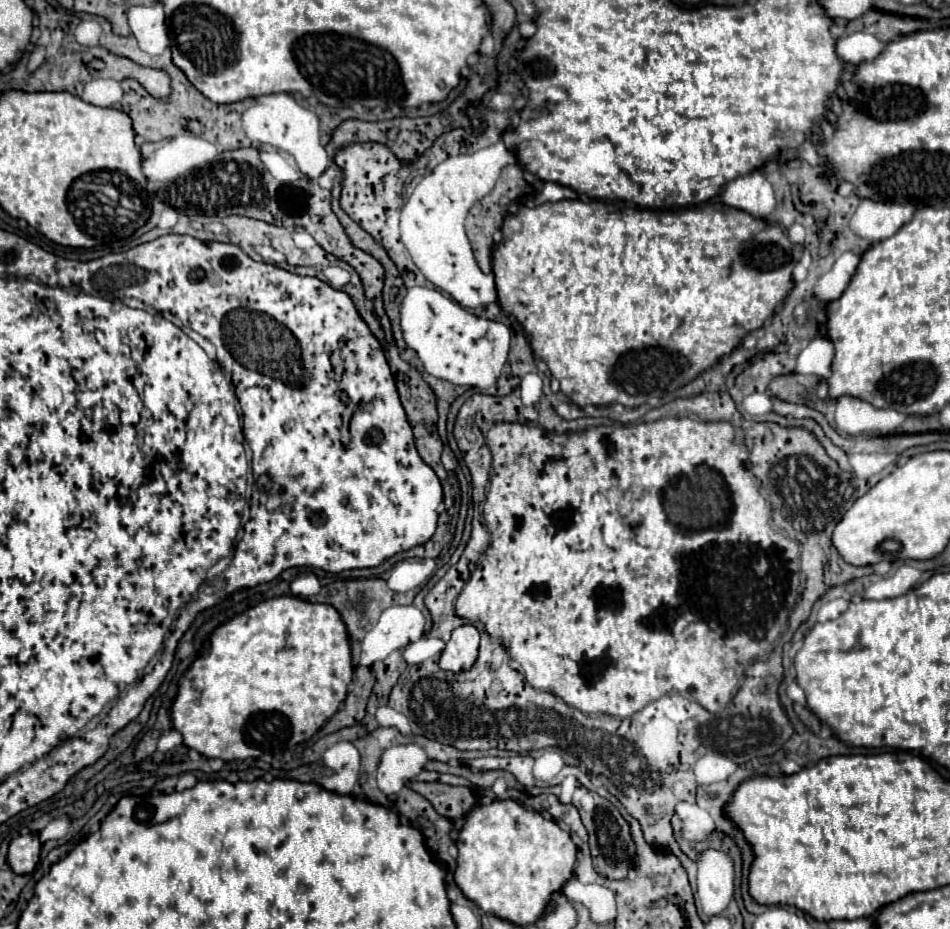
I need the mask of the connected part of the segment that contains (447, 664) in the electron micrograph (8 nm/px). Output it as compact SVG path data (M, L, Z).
M472 624L456 628L440 656L440 668L450 672L470 670L478 656L478 642L480 634Z

